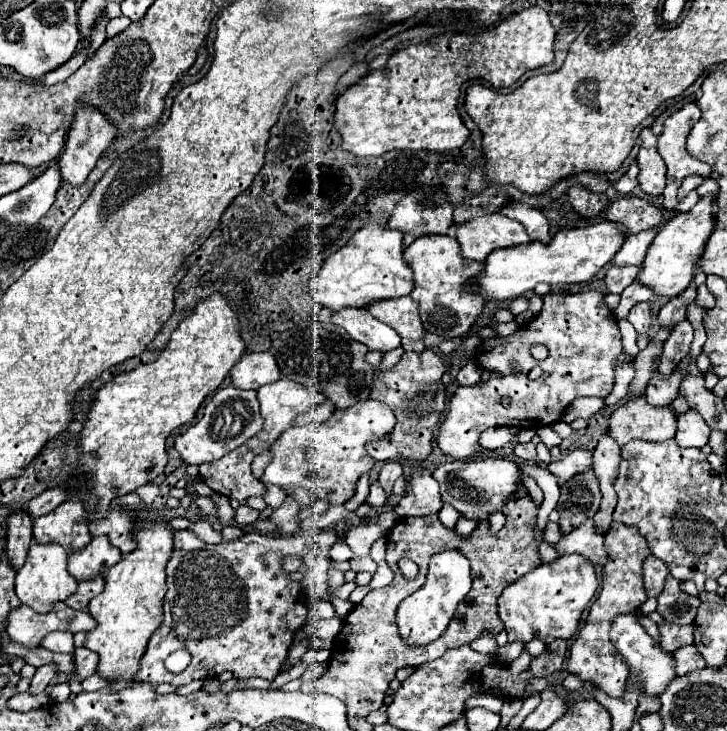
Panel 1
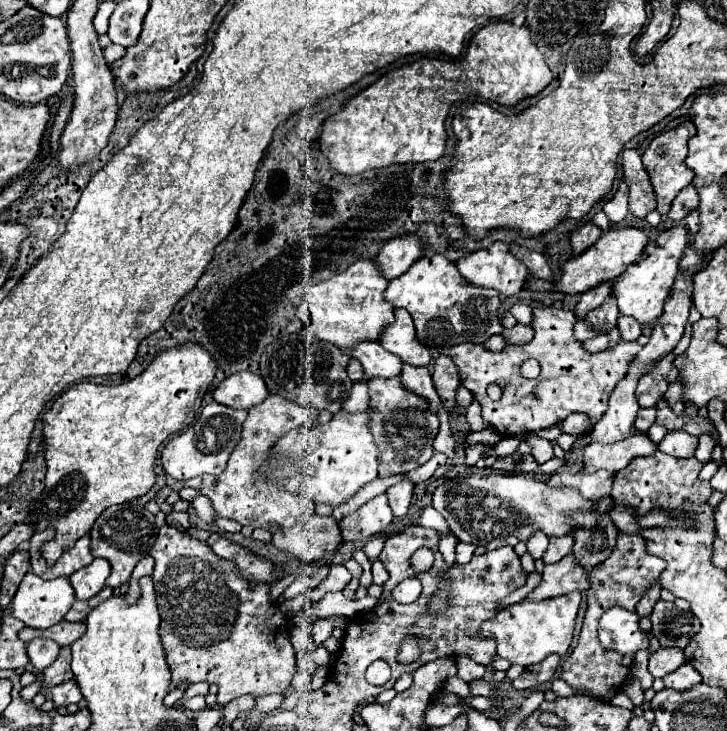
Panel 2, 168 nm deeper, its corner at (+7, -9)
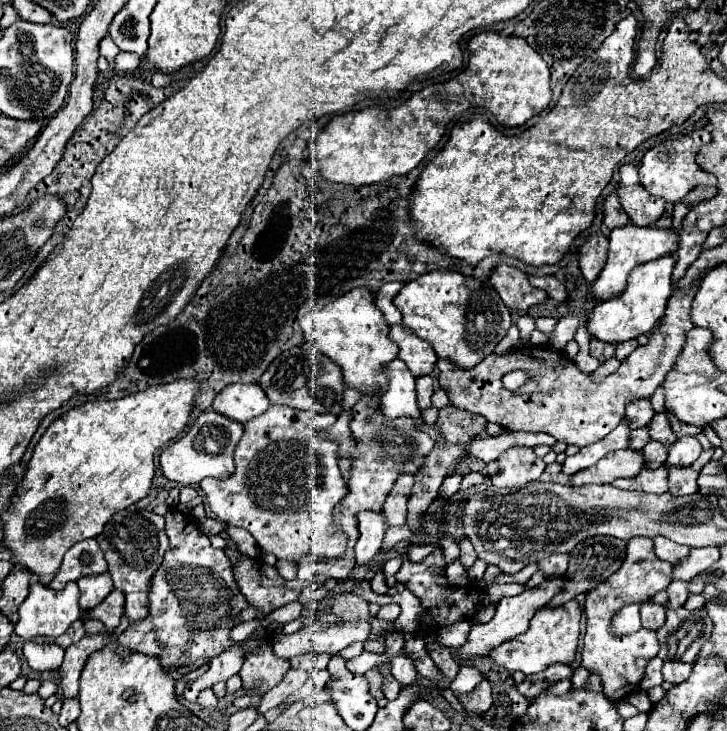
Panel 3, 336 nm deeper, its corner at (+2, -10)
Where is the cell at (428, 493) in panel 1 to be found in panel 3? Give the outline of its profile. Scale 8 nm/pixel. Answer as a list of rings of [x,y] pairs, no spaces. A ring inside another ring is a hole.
[[[461,537],[457,541],[457,545],[461,547],[461,563],[465,565],[465,569],[469,569],[471,563],[477,559],[477,553],[475,553],[475,549],[473,549],[473,545],[471,545],[471,541],[467,537]]]

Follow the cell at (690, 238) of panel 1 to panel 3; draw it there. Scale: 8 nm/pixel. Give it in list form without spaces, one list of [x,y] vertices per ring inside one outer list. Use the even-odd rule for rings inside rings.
[[[663,255],[655,261],[649,261],[641,267],[637,267],[629,279],[627,279],[627,287],[621,295],[611,297],[609,301],[599,303],[587,321],[587,329],[591,335],[595,335],[601,341],[607,343],[621,343],[627,339],[635,339],[643,333],[649,333],[655,329],[655,325],[659,323],[659,319],[663,317],[667,303],[673,295],[673,281],[671,281],[671,273],[675,267],[675,257],[673,255]]]

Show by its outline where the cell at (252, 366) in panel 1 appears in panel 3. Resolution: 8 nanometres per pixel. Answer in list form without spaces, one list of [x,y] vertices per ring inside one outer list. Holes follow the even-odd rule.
[[[233,383],[215,397],[211,407],[229,419],[247,423],[249,419],[265,413],[269,399],[265,391],[261,391],[259,383]]]

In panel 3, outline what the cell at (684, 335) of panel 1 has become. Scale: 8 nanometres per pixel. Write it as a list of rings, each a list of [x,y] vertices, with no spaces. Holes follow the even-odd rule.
[[[637,399],[637,401],[629,403],[629,407],[625,409],[625,417],[629,417],[629,421],[633,423],[633,429],[649,425],[653,415],[655,415],[655,411],[651,407],[651,399]]]

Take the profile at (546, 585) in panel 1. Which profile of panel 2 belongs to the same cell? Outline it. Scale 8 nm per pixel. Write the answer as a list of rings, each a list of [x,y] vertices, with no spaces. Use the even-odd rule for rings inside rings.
[[[572,592],[568,596],[558,596],[542,602],[522,600],[498,612],[492,620],[484,622],[484,626],[480,626],[480,636],[496,640],[494,660],[506,658],[510,664],[532,666],[542,662],[550,654],[564,656],[574,638],[574,624],[580,598],[582,598],[580,592]]]

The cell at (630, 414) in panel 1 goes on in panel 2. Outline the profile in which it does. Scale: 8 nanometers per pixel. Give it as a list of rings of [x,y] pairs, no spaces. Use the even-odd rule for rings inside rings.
[[[632,434],[622,442],[614,444],[590,444],[584,448],[584,468],[582,472],[596,472],[596,470],[608,470],[610,474],[616,474],[624,466],[628,466],[638,456],[650,456],[658,450],[656,444],[650,442],[646,434]]]

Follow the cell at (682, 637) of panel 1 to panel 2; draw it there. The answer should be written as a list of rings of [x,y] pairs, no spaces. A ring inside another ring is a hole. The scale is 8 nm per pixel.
[[[660,648],[650,656],[648,670],[654,678],[664,678],[666,674],[672,674],[684,664],[684,652],[678,648]]]

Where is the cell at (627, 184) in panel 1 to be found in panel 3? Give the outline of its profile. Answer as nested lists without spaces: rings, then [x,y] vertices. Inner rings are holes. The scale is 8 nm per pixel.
[[[611,193],[609,197],[605,197],[605,207],[603,207],[603,221],[609,229],[617,229],[617,227],[625,227],[629,223],[627,213],[623,211],[617,193]]]

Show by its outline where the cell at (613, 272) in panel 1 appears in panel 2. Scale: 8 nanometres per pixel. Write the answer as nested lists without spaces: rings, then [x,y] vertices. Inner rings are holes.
[[[608,298],[600,308],[592,310],[588,314],[588,318],[586,318],[590,328],[604,330],[604,332],[610,332],[616,326],[616,320],[618,320],[618,308],[616,308],[616,300],[614,298]]]

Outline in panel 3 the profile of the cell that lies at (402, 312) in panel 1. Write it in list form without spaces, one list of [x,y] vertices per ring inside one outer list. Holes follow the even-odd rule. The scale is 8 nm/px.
[[[393,325],[389,331],[389,337],[393,341],[397,341],[397,345],[399,345],[397,357],[407,363],[413,377],[429,375],[435,369],[437,355],[433,351],[433,347],[429,347],[429,343],[419,339],[413,329],[409,329],[405,325]]]

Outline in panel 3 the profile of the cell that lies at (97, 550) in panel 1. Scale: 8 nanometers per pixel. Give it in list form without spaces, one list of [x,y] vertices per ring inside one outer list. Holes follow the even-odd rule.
[[[109,573],[81,577],[77,581],[77,585],[81,589],[79,605],[81,605],[83,611],[89,609],[89,607],[95,607],[97,603],[101,603],[113,591],[113,581],[111,581],[111,575]]]

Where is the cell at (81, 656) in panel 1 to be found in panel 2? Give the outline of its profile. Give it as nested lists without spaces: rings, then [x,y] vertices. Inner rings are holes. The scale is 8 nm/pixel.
[[[68,680],[68,682],[62,682],[58,684],[56,688],[52,688],[52,700],[54,700],[54,706],[70,706],[70,704],[78,704],[82,700],[82,694],[80,694],[80,688],[74,680]]]

